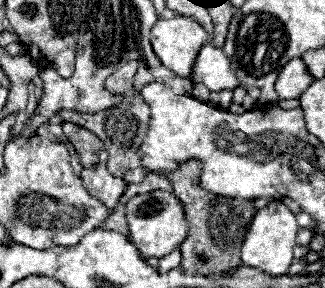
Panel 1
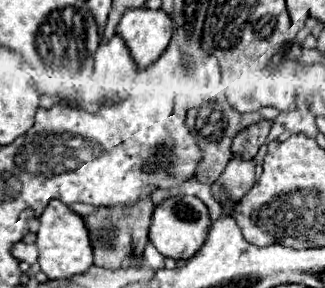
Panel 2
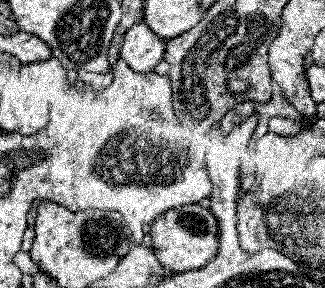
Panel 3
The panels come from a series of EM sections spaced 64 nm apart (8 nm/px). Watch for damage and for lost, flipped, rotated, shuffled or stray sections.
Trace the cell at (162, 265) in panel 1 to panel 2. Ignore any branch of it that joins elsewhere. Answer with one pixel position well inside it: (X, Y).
(153, 259)

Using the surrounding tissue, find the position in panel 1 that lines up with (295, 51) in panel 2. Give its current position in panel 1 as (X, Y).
(17, 48)

